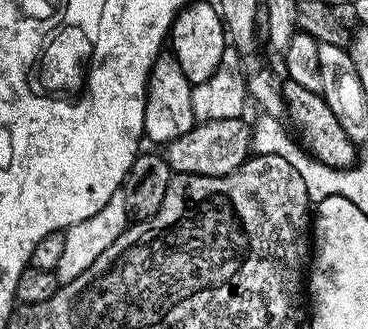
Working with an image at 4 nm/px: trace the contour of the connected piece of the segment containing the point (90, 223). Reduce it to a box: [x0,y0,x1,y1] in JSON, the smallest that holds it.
[56,154,172,284]

